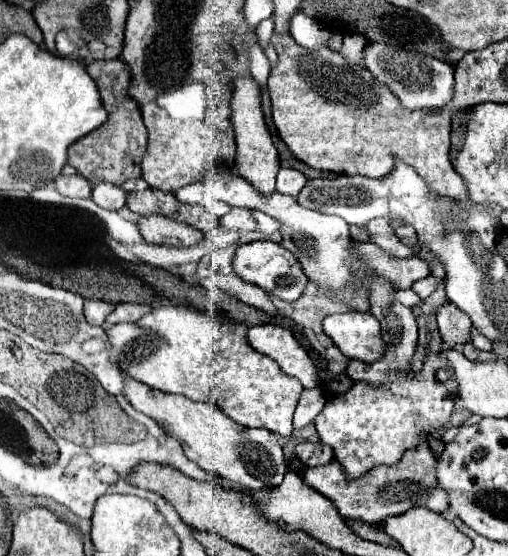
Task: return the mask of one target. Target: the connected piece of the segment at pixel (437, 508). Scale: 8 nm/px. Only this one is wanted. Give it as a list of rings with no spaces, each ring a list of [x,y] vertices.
[[[421,442],[421,446],[417,446],[415,450],[405,452],[397,466],[375,466],[371,472],[367,472],[357,480],[347,480],[337,462],[319,467],[307,467],[303,472],[303,479],[309,486],[319,490],[323,496],[327,496],[343,518],[363,520],[367,524],[379,524],[389,516],[397,516],[401,512],[419,506],[439,514],[449,510],[449,498],[447,498],[449,494],[445,494],[445,490],[437,482],[435,462],[437,460],[433,458],[429,446]]]

